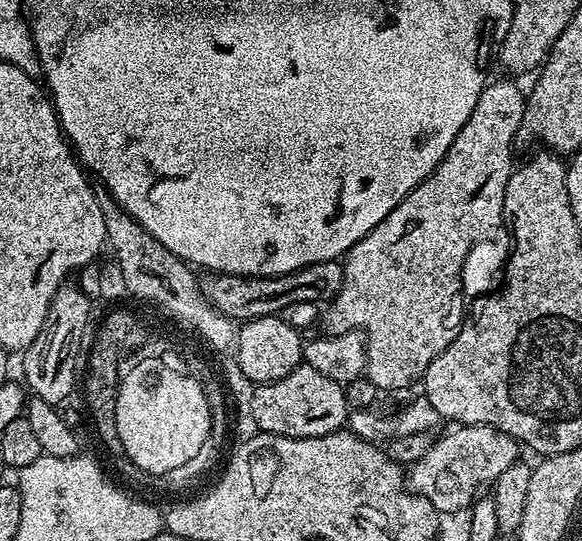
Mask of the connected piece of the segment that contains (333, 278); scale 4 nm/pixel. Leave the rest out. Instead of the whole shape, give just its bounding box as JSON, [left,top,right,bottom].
[200,261,342,323]

